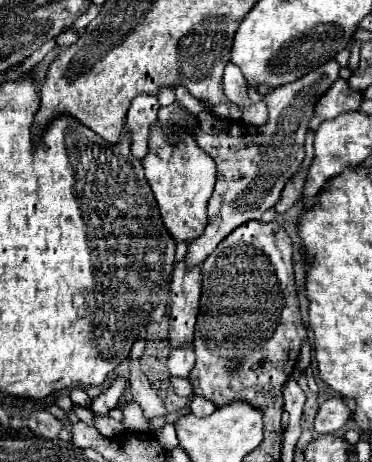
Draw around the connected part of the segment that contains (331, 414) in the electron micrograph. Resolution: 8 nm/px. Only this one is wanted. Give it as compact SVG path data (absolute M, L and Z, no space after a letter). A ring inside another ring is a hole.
M332 398L326 400L314 418L314 430L318 434L334 434L344 428L344 424L350 418L348 406L342 402L342 398Z

